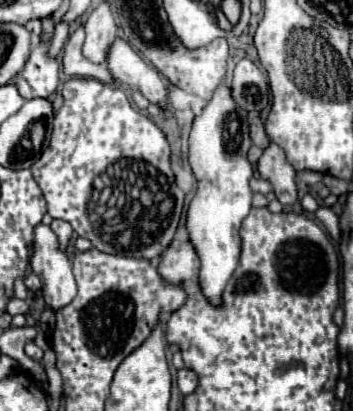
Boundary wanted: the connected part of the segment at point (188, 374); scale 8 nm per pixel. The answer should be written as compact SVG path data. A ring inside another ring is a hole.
M184 367L178 371L178 387L182 395L190 395L196 389L196 385L198 385L198 375L192 369Z

